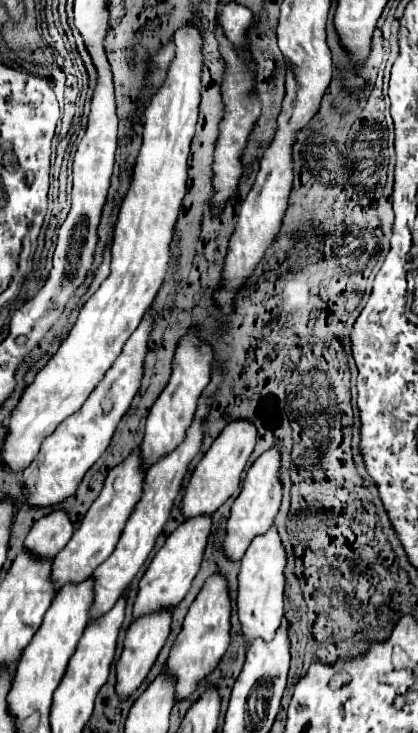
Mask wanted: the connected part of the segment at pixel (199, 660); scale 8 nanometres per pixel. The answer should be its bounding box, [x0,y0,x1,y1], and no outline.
[165,574,231,702]

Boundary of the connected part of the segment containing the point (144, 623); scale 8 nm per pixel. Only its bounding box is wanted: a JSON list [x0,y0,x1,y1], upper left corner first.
[115,610,173,700]

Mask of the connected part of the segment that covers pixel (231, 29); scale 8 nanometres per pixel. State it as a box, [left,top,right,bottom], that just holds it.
[219,2,251,44]

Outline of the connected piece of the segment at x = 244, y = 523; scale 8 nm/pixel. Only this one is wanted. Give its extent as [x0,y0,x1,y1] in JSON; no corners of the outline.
[223,448,281,562]

